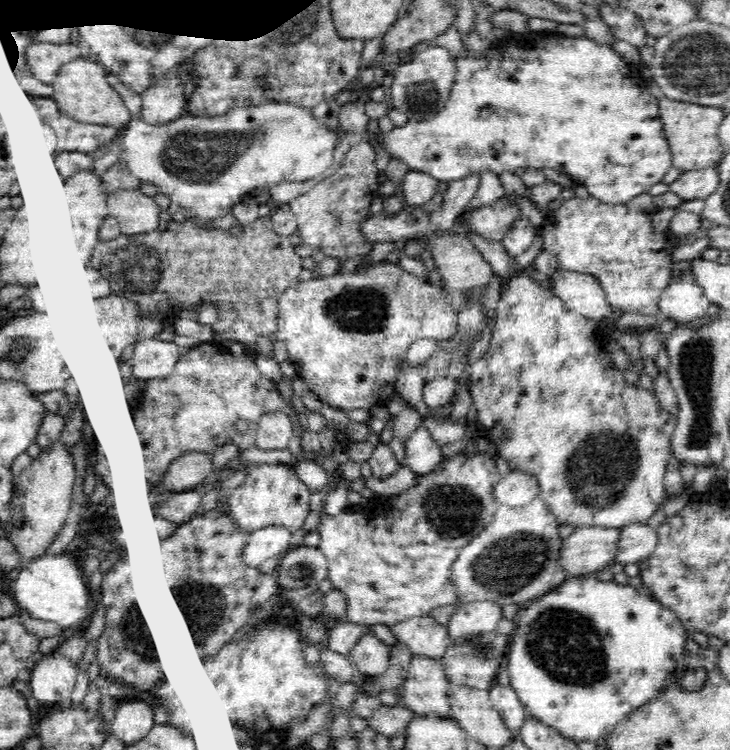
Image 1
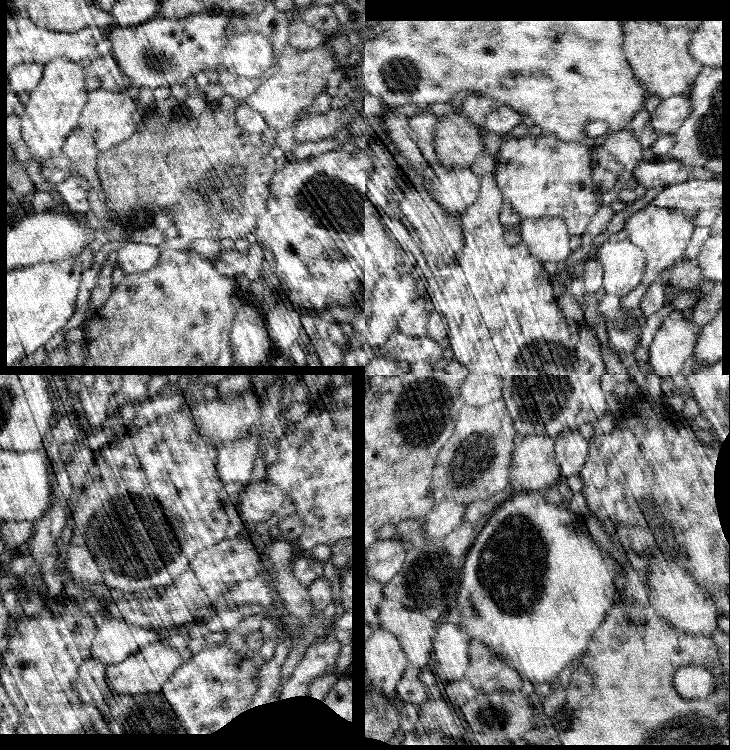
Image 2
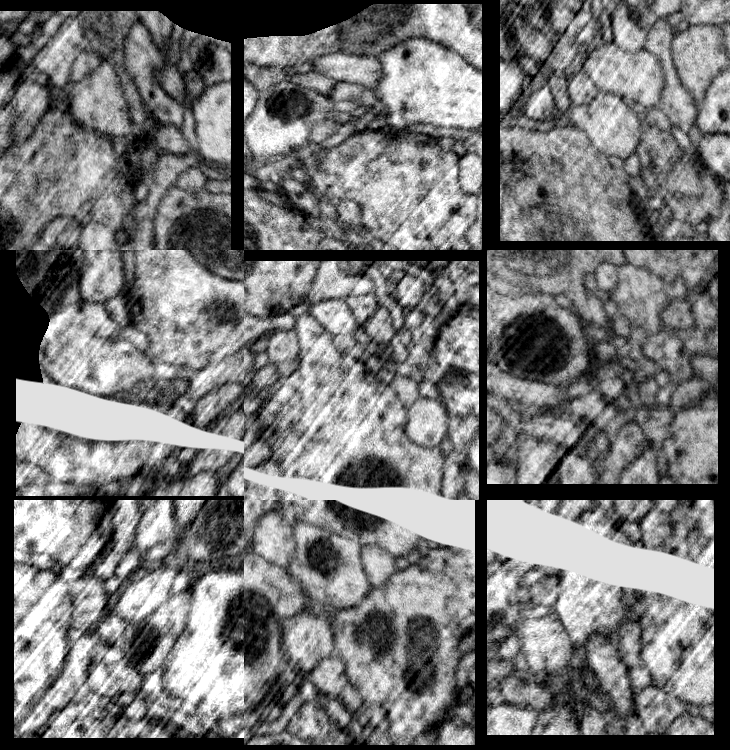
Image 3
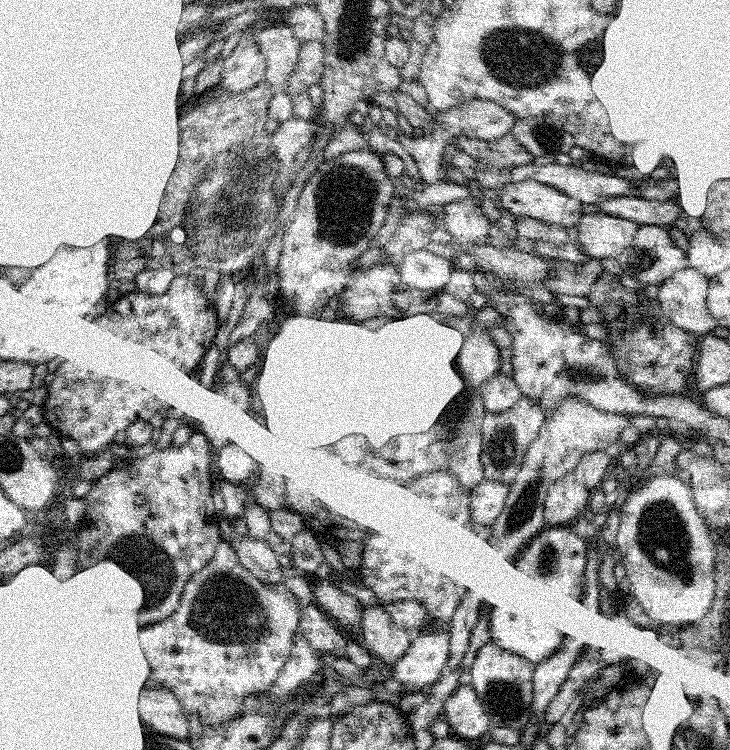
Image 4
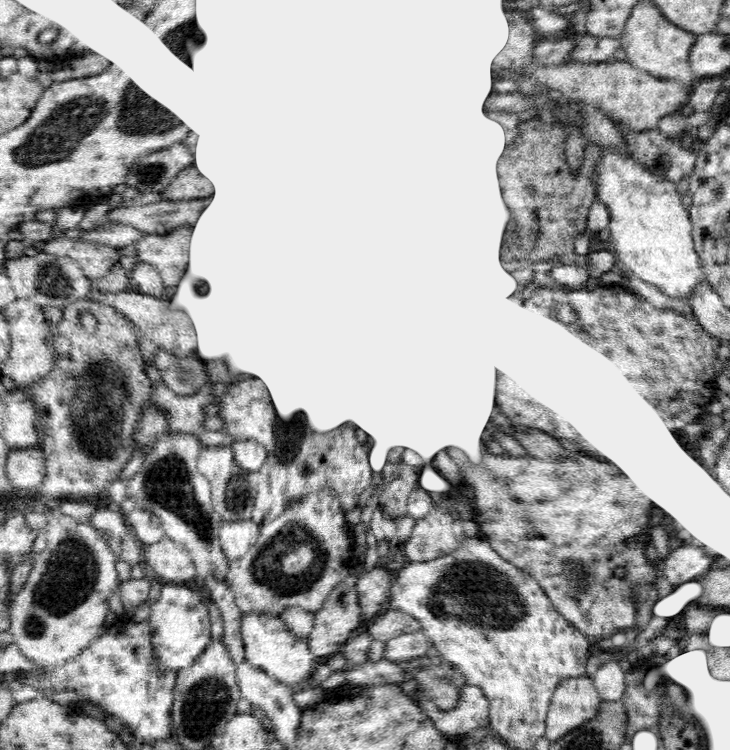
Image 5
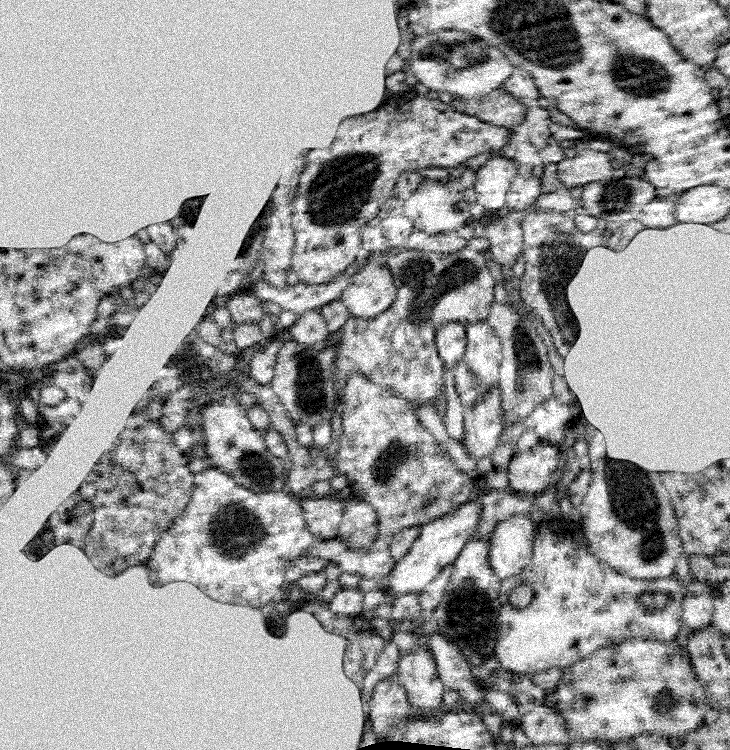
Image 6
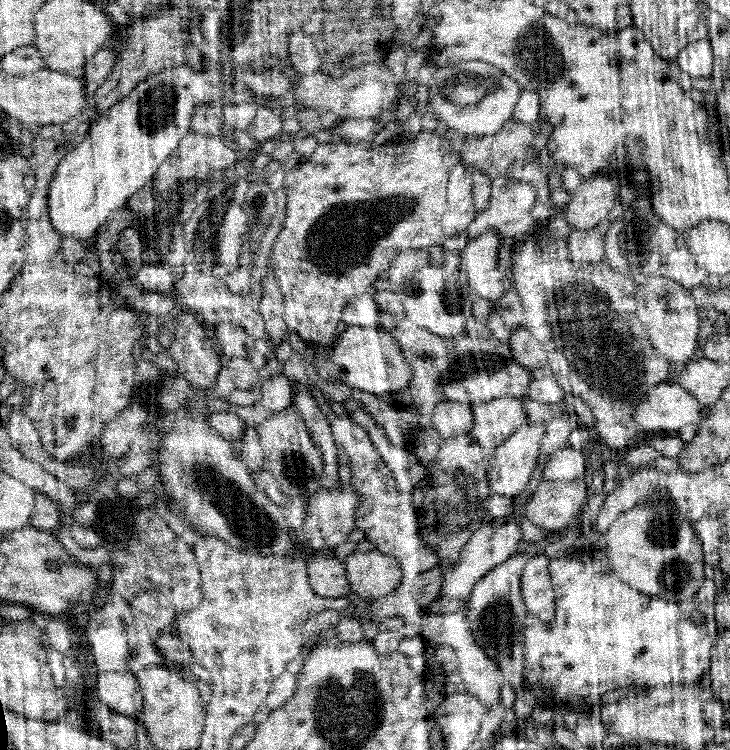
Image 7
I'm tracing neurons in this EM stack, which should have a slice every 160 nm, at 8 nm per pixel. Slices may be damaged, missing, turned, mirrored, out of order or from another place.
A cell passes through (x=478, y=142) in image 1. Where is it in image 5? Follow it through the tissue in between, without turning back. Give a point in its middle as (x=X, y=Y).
(x=89, y=129)

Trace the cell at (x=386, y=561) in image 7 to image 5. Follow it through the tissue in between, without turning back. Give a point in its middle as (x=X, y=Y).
(x=336, y=617)

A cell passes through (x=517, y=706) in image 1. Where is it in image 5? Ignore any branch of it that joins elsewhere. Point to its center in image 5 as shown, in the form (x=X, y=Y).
(x=242, y=742)

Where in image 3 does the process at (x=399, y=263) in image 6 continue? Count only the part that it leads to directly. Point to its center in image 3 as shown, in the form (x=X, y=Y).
(x=340, y=434)

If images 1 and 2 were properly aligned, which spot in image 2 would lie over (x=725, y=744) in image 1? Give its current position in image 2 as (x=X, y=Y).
(x=681, y=706)

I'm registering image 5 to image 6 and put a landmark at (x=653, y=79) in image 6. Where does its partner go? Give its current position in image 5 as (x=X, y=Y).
(x=25, y=150)

